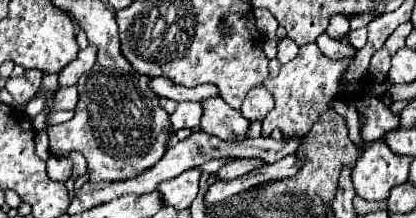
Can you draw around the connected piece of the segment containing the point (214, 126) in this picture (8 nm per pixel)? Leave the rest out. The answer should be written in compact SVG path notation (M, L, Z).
M221 97L209 99L209 103L203 105L203 117L201 117L201 129L205 133L217 135L223 141L245 141L251 121L243 117L239 109L229 107Z

